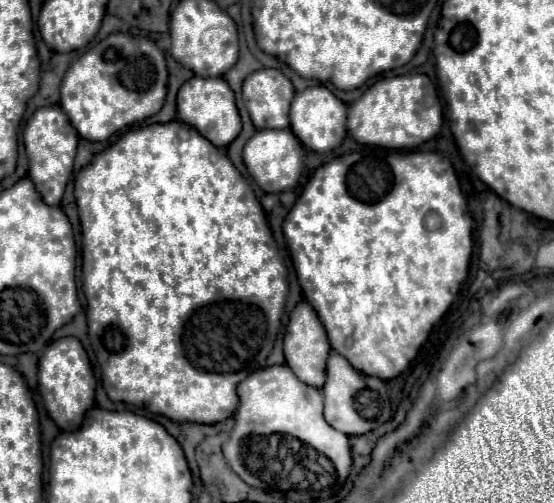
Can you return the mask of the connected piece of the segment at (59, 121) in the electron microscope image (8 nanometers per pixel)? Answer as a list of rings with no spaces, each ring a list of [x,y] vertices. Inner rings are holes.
[[[48,106],[48,108],[38,108],[32,114],[32,118],[28,120],[24,128],[22,138],[24,138],[28,162],[30,162],[28,176],[36,184],[36,190],[44,198],[44,202],[50,206],[58,206],[74,166],[74,156],[78,146],[76,130],[72,128],[72,124],[68,122],[68,116],[58,106]]]

